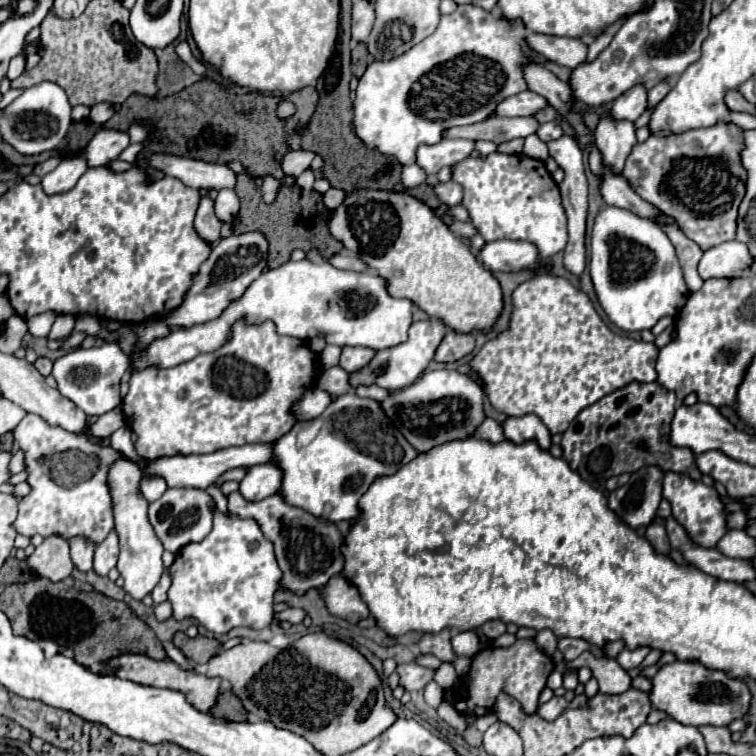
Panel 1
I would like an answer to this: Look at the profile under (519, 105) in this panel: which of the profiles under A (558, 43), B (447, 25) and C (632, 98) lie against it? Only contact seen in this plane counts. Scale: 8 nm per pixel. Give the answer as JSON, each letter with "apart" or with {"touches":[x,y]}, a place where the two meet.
{"A":"apart","B":{"touches":[504,98]},"C":"apart"}

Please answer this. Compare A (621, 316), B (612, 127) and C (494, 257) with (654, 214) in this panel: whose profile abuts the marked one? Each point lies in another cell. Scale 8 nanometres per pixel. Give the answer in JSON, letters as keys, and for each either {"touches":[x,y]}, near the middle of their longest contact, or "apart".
{"A":{"touches":[635,214]},"B":{"touches":[602,163]},"C":"apart"}

